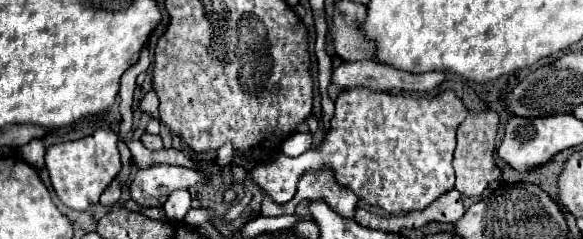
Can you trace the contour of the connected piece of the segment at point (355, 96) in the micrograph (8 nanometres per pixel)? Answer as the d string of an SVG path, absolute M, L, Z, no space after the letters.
M348 89L338 95L330 131L316 147L298 157L280 153L274 161L256 165L250 175L274 203L282 205L296 195L298 181L304 173L328 169L340 187L350 189L358 199L388 215L426 209L440 195L454 189L452 155L456 129L466 115L468 109L454 91L442 91L430 99Z

